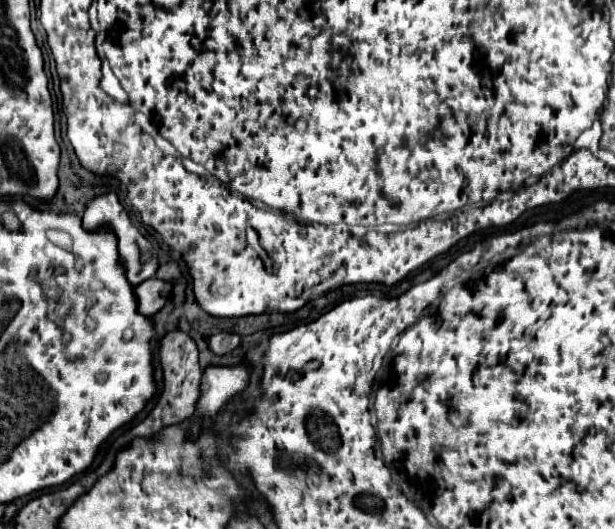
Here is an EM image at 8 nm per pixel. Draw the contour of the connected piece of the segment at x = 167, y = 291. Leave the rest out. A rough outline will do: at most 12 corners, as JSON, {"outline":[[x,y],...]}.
{"outline":[[147,279],[133,287],[137,311],[155,315],[171,295],[171,283]]}

